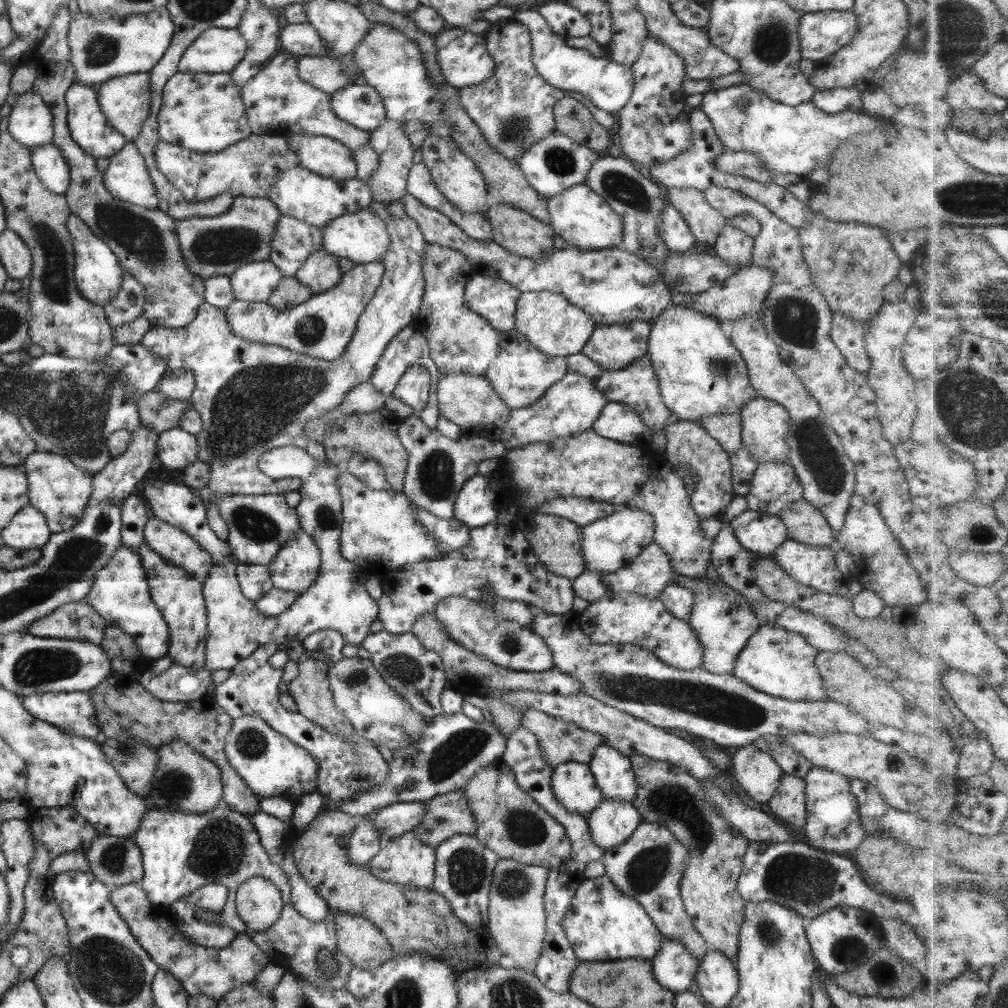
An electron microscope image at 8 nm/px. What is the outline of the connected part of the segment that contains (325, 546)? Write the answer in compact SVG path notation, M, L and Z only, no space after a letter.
M286 445L274 448L259 456L259 469L272 480L282 480L284 478L299 478L301 489L299 490L301 501L296 510L301 522L301 530L309 534L321 552L321 564L318 569L317 581L308 587L281 615L265 616L255 607L255 603L248 600L241 591L237 576L237 561L232 557L222 560L220 565L214 565L209 571L207 578L202 583L207 610L207 641L205 644L205 668L210 671L232 670L239 661L248 658L260 646L270 643L281 647L291 642L303 641L309 634L320 630L337 630L347 644L358 645L370 633L369 626L377 620L378 605L368 595L365 582L368 580L369 573L364 572L364 565L356 565L344 558L340 550L340 533L343 523L342 497L339 489L339 476L346 470L345 465L334 464L330 459L318 460L310 454L302 453L294 445Z

